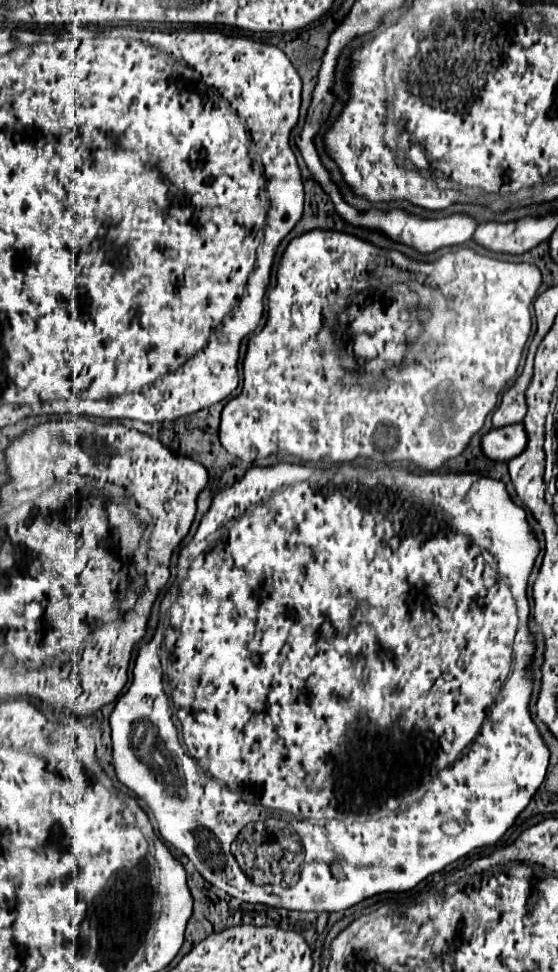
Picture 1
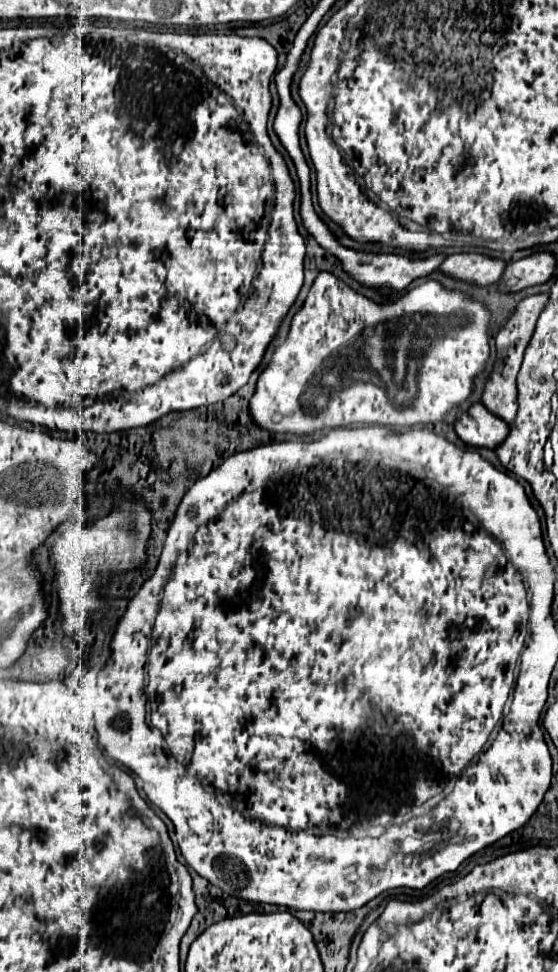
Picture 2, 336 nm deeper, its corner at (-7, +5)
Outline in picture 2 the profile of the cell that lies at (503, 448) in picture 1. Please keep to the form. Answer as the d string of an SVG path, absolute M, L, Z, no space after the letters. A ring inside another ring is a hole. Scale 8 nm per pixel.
M475 404L455 422L455 432L469 446L495 450L509 436L509 424L491 414L483 404Z

